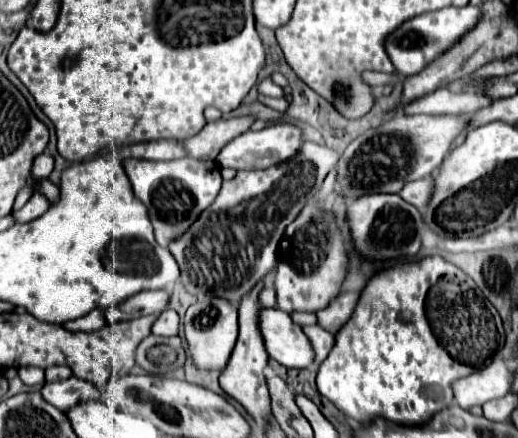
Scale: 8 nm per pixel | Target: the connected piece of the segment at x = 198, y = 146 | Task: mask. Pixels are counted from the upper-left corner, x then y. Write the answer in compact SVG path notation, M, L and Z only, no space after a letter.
M254 115L248 117L230 117L230 119L218 119L212 123L206 123L206 127L182 141L182 145L188 149L188 155L194 159L216 159L216 155L220 153L220 149L230 143L230 139L246 133L250 129L250 125L256 121Z

